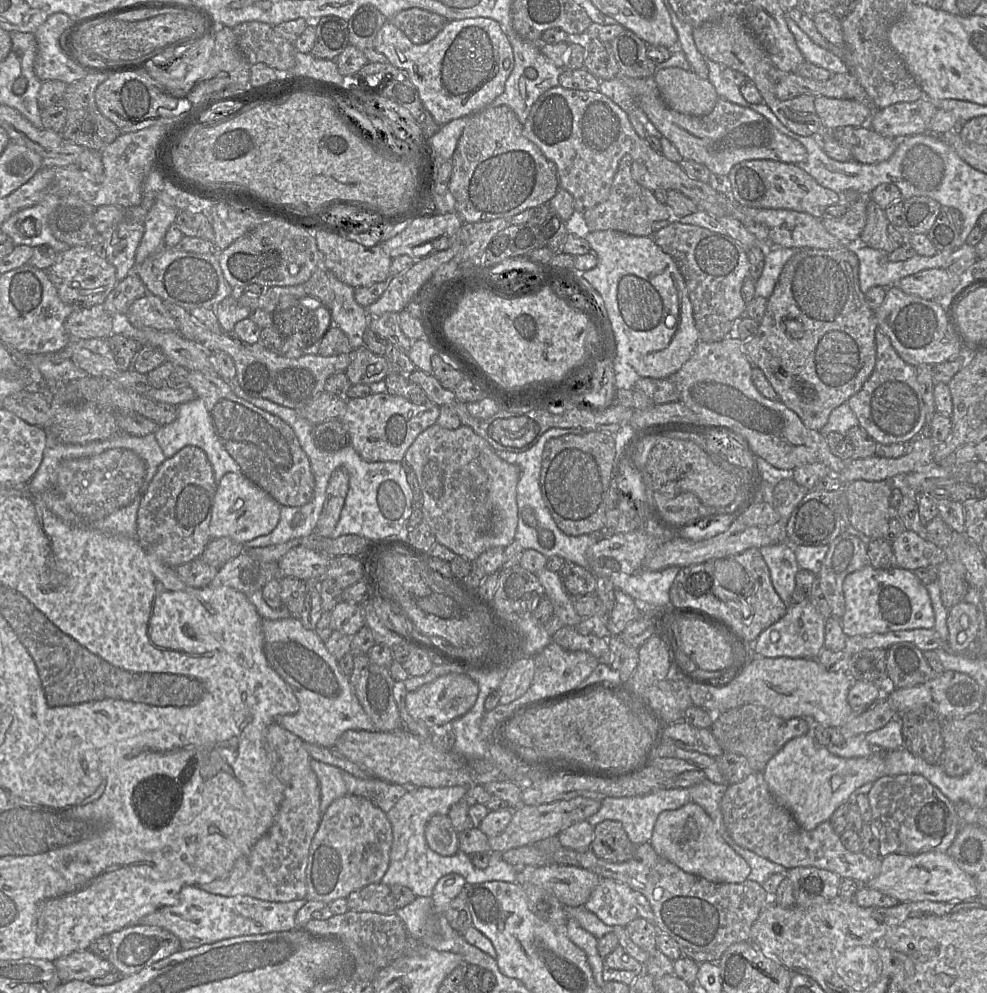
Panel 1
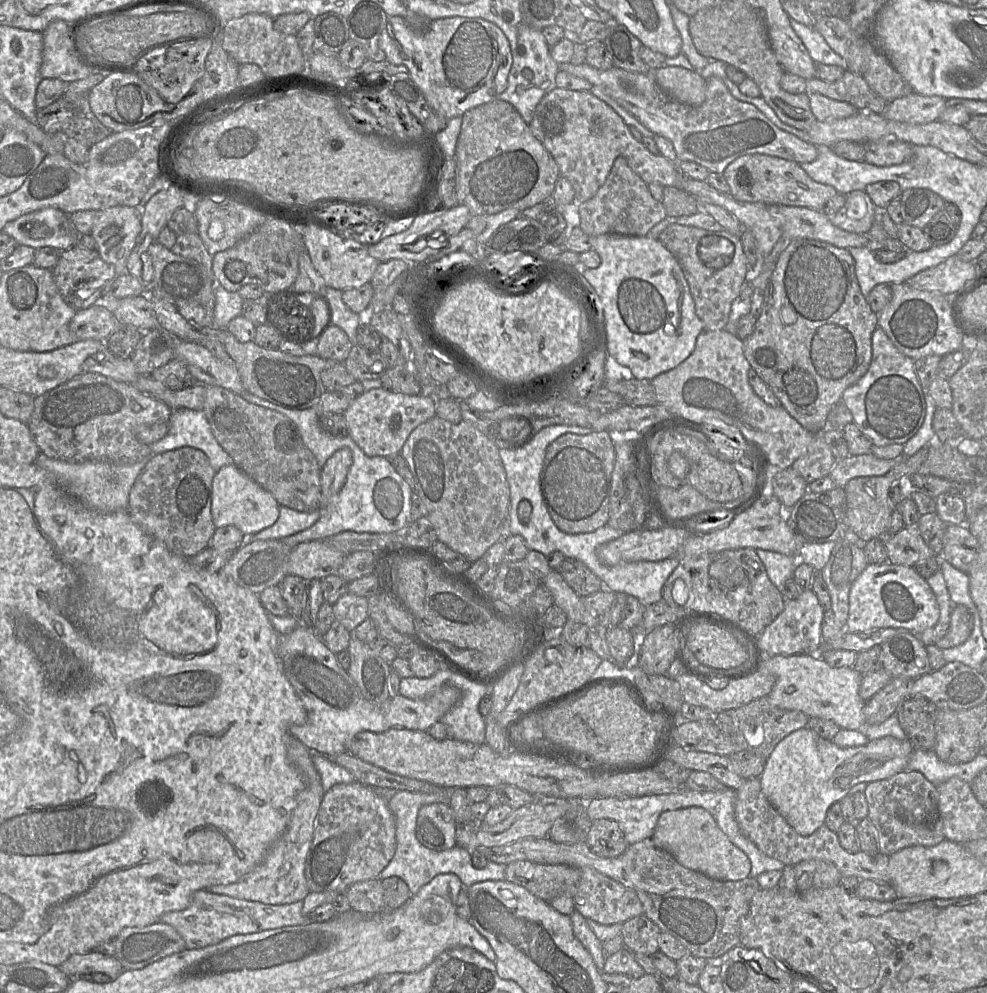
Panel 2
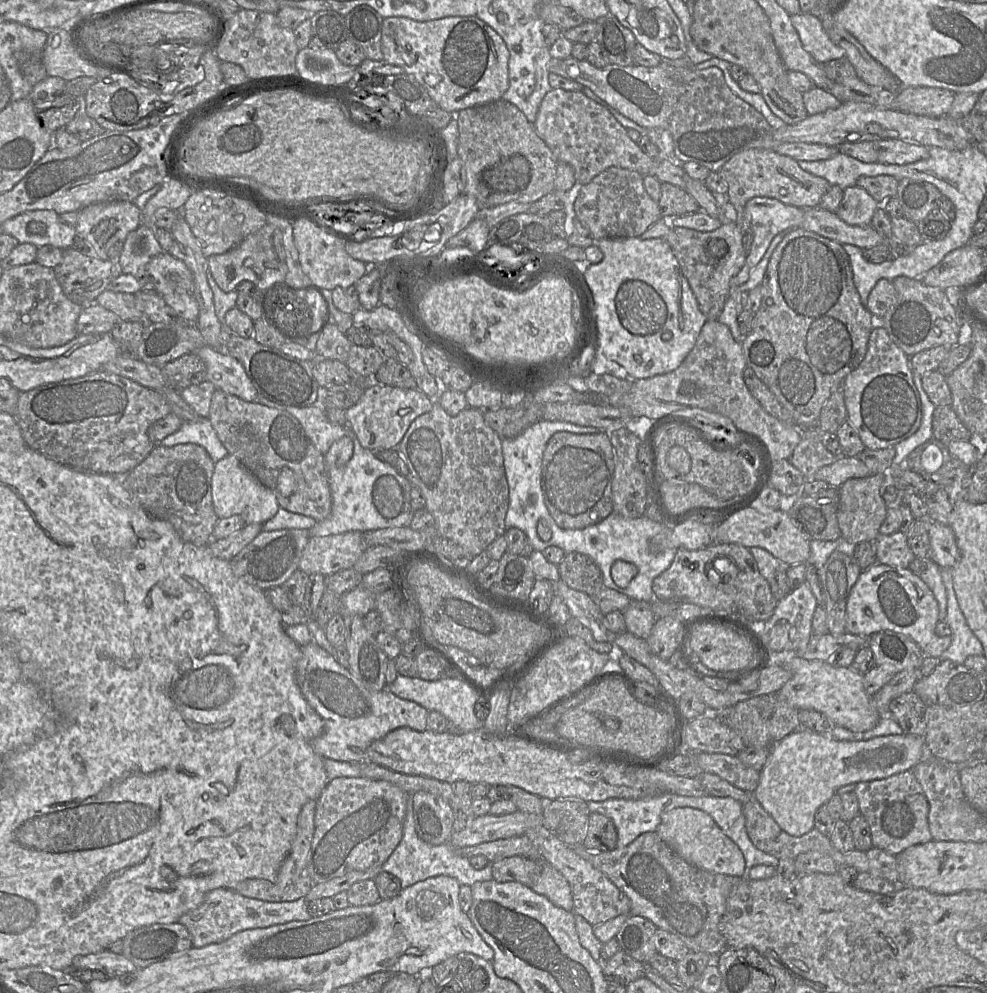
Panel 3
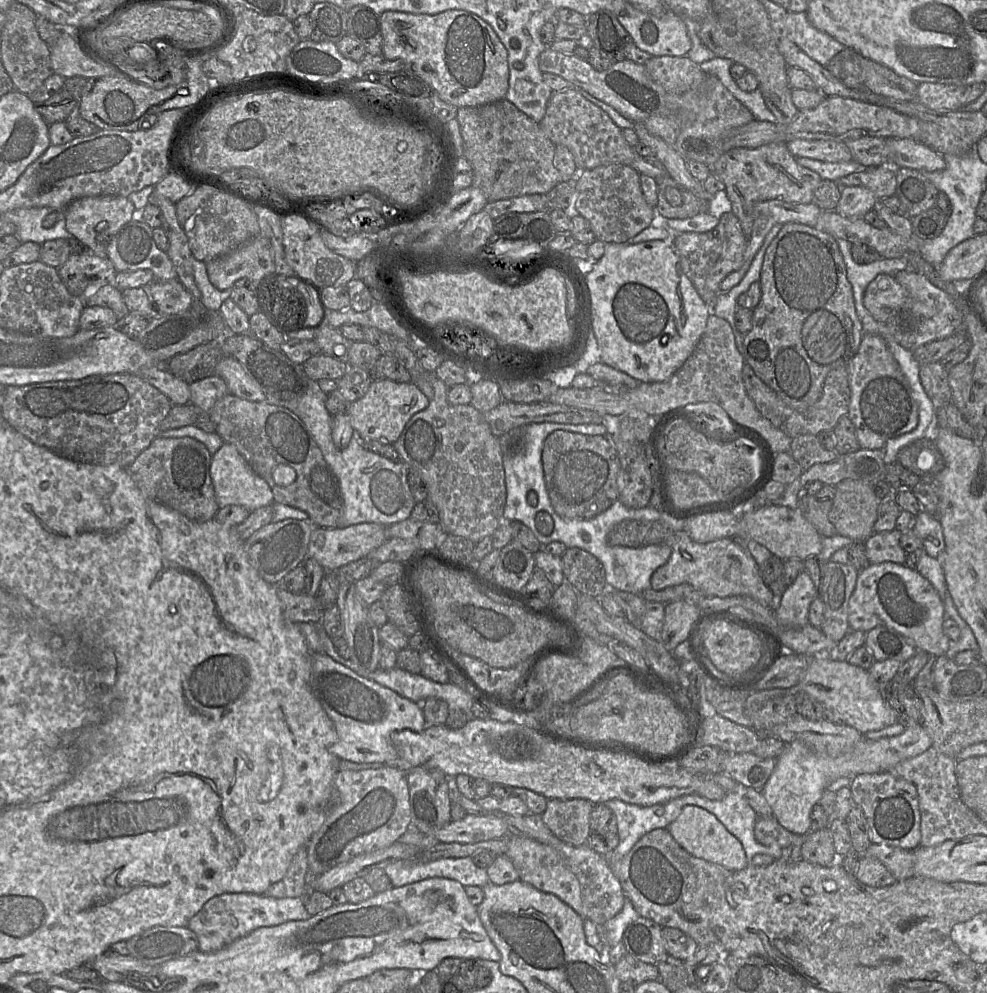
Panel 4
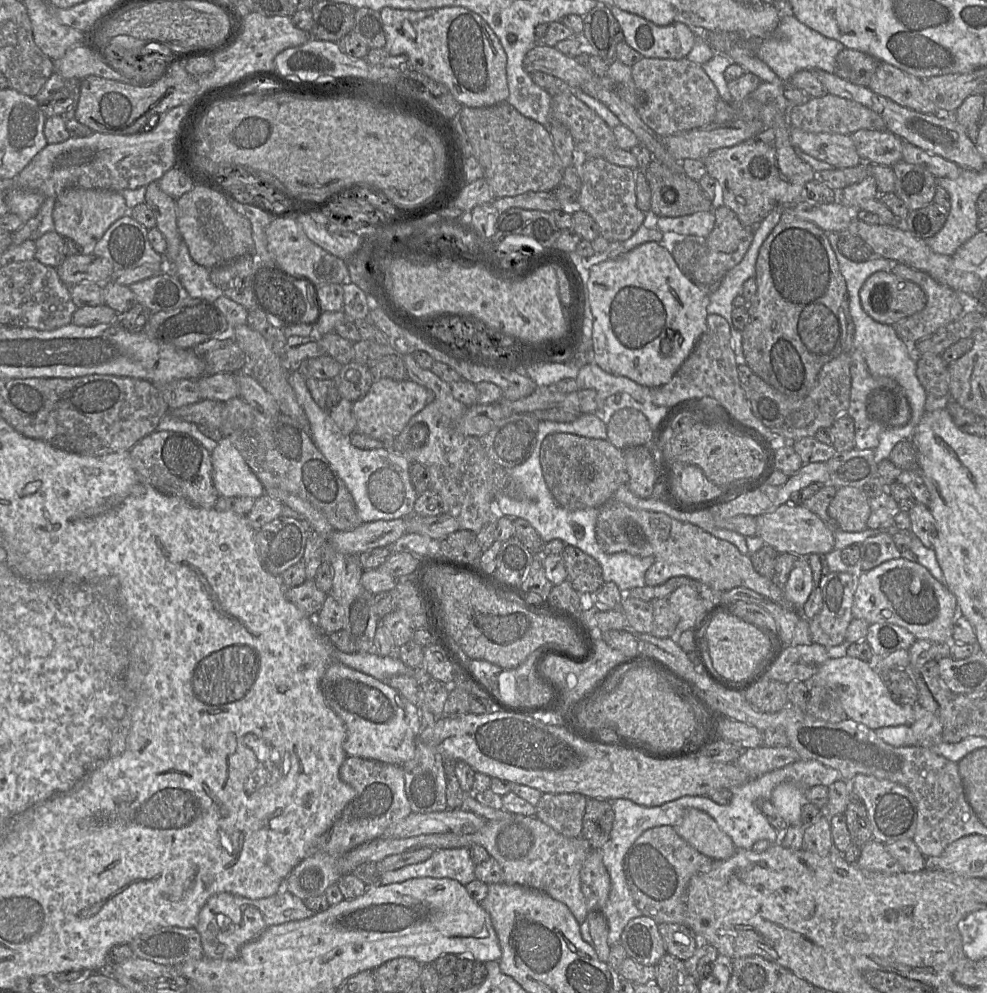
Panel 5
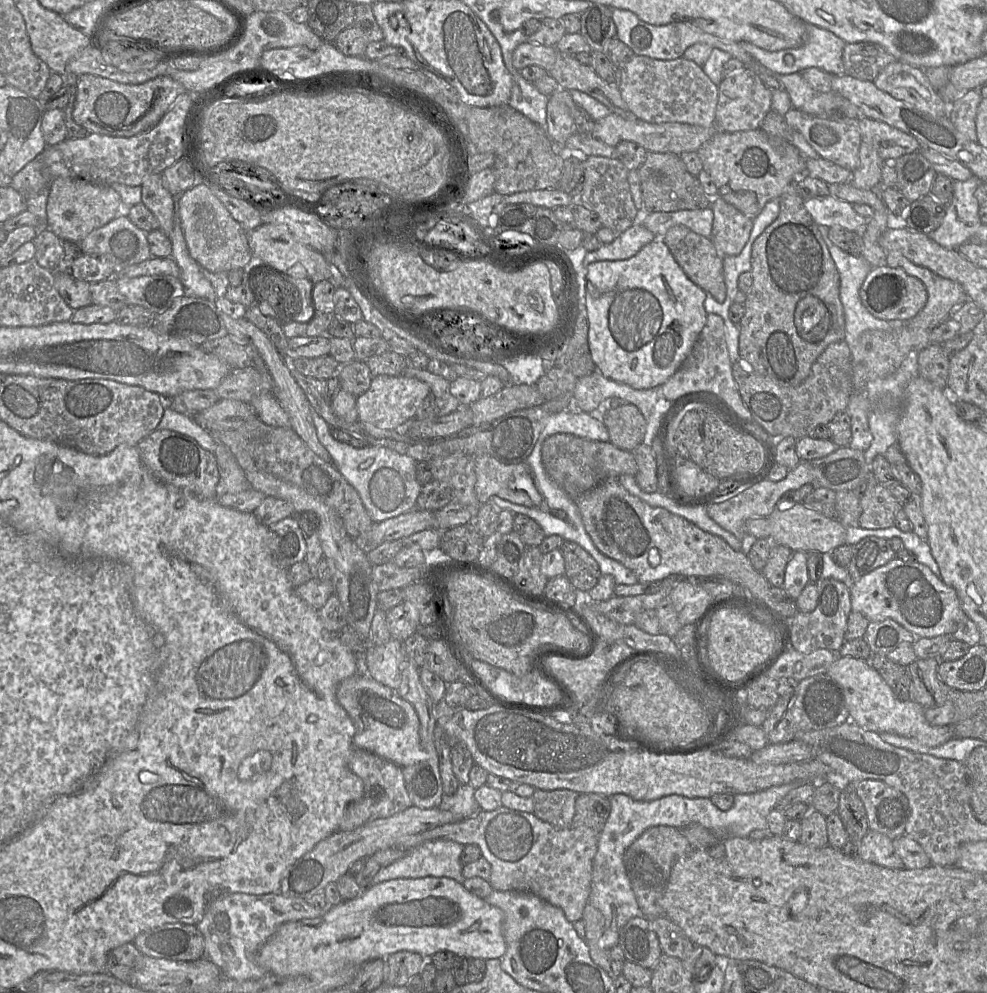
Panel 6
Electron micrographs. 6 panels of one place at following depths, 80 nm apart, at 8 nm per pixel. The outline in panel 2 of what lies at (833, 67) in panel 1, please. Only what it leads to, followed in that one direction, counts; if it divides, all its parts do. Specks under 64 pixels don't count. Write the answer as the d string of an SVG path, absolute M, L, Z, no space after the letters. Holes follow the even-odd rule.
M791 18L790 25L815 63L846 68L845 60L831 49L815 26L806 26Z

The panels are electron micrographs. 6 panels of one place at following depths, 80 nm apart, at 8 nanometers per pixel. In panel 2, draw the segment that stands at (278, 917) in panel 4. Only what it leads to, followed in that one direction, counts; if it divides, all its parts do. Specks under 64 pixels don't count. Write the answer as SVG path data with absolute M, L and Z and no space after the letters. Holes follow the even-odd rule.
M202 889L193 893L190 905L186 909L165 913L160 921L177 930L184 939L187 949L198 949L217 944L236 934L250 934L310 923L309 917L302 913L303 904L303 900L300 900L290 904L270 905L215 894L207 889Z

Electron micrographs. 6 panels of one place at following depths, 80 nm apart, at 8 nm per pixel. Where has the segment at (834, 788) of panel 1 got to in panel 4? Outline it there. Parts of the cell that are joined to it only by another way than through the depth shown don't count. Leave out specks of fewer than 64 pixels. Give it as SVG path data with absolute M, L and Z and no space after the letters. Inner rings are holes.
M922 724L914 727L908 727L906 730L897 736L884 737L877 740L863 739L855 745L849 752L838 756L828 757L812 751L804 743L795 740L787 743L777 757L775 768L761 790L766 801L773 811L773 817L778 823L789 832L799 835L806 835L810 831L810 814L813 806L819 803L823 792L828 785L840 777L854 777L859 774L874 774L887 772L896 766L898 763L916 757L932 746L932 739L926 732Z

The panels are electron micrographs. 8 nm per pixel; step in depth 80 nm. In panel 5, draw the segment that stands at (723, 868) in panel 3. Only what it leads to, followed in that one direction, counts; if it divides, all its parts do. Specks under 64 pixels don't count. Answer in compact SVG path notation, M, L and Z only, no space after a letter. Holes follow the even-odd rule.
M687 809L678 825L672 827L688 844L713 860L728 859L737 851L715 820L699 809Z

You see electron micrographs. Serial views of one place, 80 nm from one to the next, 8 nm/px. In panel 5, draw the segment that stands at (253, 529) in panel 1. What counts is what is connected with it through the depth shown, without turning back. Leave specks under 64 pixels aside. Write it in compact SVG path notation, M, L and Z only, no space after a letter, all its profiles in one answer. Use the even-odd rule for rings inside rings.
M222 438L212 452L213 483L222 497L251 497L258 499L265 495L265 488L249 468L242 455L227 438Z

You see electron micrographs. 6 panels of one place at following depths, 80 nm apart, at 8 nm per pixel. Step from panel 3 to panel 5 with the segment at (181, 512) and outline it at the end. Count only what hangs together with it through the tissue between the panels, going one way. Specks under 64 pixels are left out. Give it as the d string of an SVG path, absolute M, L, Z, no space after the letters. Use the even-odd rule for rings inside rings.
M155 430L129 452L134 470L159 492L179 497L198 508L214 508L219 494L213 483L212 453L195 438L185 433Z

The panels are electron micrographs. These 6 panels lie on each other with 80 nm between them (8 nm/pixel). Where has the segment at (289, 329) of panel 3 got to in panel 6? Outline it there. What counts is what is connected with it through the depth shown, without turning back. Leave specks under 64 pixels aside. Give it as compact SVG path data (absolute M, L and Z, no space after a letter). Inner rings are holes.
M256 262L249 266L249 282L248 285L255 297L255 305L260 309L263 315L274 318L279 323L300 322L307 323L314 312L314 301L312 291L314 283L307 278L307 272L302 264L296 263L287 271L287 275L279 273L270 265L259 265L262 262Z

